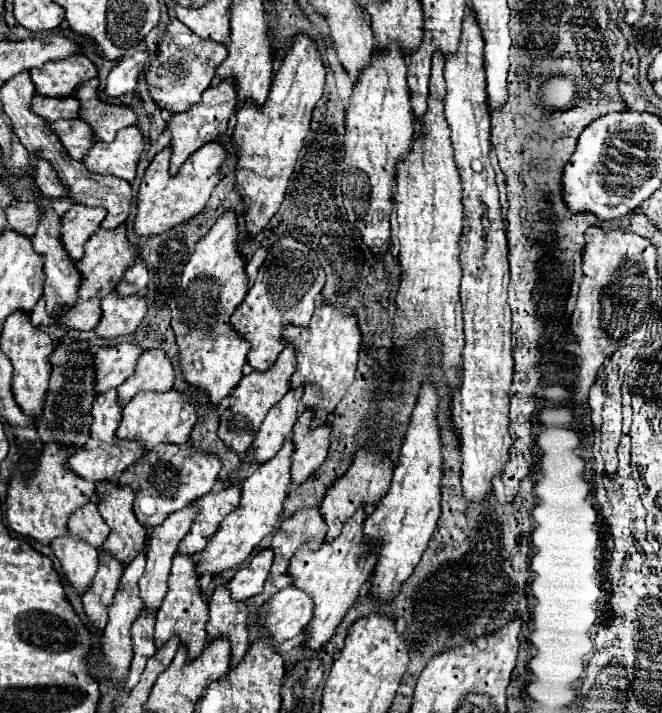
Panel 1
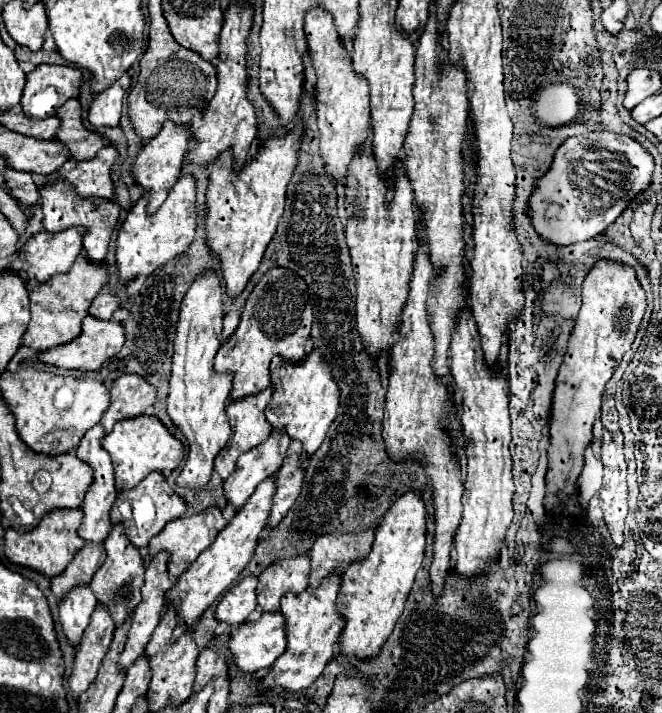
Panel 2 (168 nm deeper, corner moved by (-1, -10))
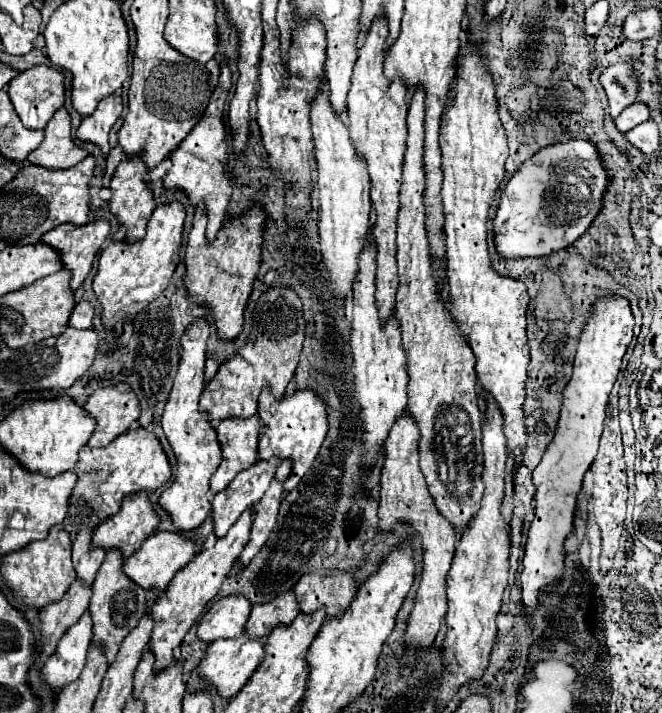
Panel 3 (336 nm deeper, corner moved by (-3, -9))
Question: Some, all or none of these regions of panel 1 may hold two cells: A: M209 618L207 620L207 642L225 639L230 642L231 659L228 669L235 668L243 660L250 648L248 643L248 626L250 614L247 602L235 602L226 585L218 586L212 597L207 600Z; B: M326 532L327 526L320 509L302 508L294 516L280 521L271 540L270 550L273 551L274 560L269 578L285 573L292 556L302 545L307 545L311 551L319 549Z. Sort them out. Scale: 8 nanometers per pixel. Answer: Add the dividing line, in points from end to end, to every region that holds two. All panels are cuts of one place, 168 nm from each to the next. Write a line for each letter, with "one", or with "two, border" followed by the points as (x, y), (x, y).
A: one
B: one

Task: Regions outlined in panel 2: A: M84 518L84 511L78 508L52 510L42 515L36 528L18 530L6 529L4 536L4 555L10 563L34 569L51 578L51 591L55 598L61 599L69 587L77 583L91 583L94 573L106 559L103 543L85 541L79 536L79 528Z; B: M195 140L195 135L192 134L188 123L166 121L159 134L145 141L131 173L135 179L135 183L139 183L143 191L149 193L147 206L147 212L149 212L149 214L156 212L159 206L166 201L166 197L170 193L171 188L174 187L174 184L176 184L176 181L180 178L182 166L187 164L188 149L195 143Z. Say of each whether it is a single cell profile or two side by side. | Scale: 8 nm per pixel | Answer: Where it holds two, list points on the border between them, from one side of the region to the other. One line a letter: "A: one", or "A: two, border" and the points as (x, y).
A: two, border (85, 541), (72, 555), (67, 565), (59, 573), (50, 577)
B: one

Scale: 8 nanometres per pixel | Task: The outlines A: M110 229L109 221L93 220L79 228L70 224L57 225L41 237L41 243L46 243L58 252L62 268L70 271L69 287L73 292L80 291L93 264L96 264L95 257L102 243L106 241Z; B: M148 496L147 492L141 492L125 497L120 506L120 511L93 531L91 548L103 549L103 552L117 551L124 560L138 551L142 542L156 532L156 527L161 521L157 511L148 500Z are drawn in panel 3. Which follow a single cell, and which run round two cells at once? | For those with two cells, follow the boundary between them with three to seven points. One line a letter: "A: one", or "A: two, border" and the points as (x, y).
A: one
B: one

